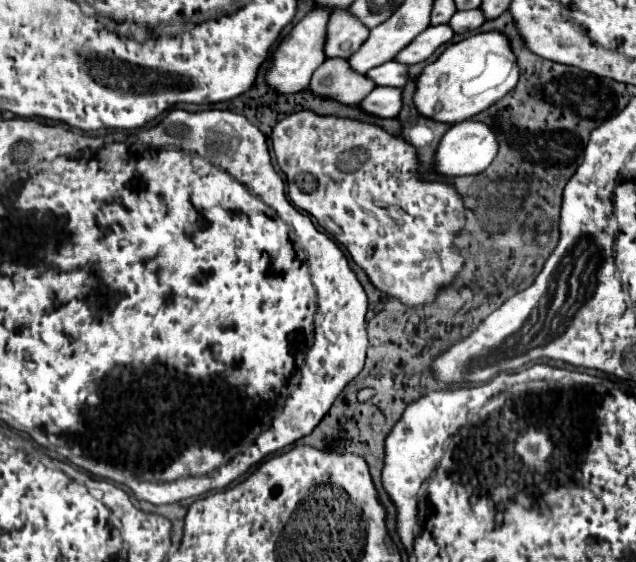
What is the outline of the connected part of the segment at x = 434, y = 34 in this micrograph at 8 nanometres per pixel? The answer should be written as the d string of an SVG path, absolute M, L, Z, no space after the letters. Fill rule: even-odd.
M448 24L430 26L420 36L416 36L416 40L412 40L412 44L408 44L408 48L404 48L404 52L400 52L400 56L396 56L396 62L402 62L406 66L424 62L434 54L434 50L438 46L450 42L452 36L454 36L454 32Z

